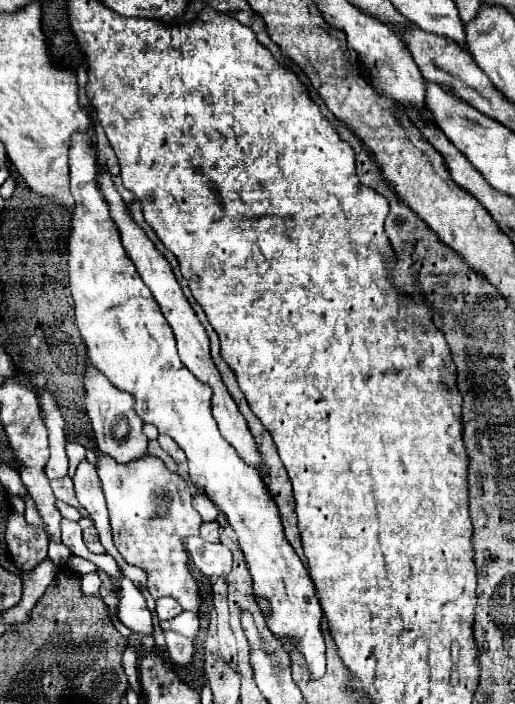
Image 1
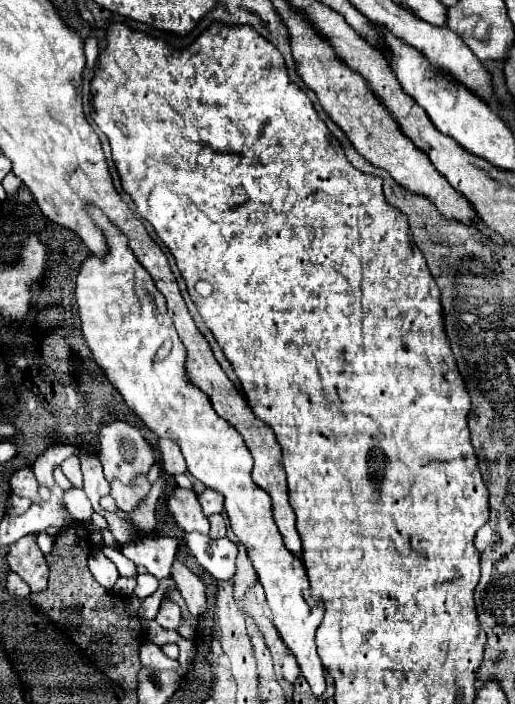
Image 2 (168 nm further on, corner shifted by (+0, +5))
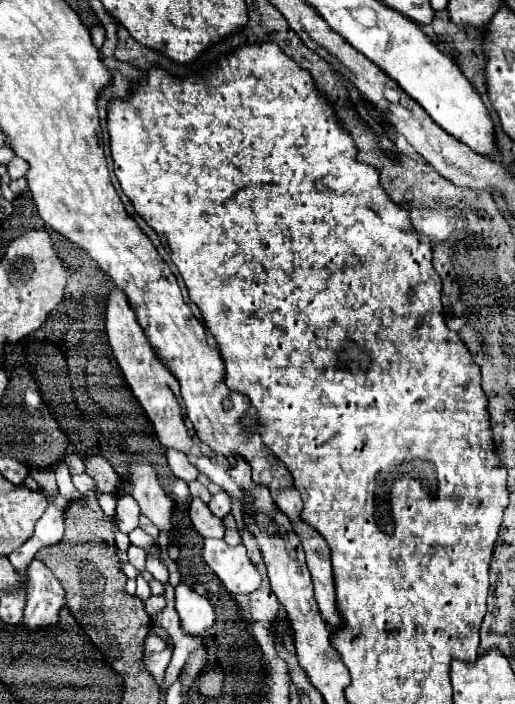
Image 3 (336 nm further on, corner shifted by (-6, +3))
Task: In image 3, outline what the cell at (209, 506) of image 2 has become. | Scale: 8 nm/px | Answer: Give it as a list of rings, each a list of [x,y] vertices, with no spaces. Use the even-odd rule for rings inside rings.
[[[220,491],[220,493],[212,495],[208,507],[216,517],[224,517],[224,515],[228,515],[232,511],[232,497],[226,491]]]

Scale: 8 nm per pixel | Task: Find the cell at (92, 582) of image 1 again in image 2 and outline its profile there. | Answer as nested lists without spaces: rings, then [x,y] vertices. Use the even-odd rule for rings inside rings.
[[[92,553],[90,559],[88,559],[88,569],[92,573],[92,577],[106,589],[112,589],[112,585],[116,583],[118,579],[118,569],[116,565],[104,557],[102,553]]]

